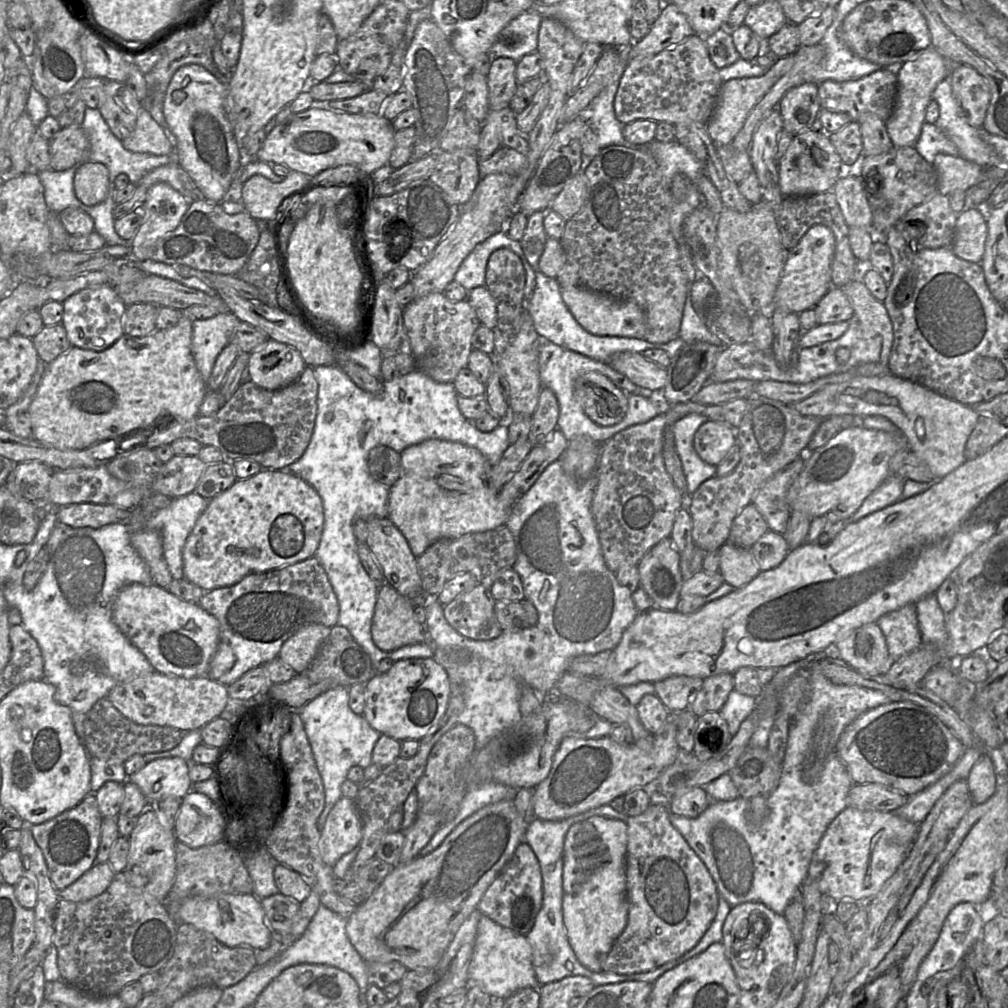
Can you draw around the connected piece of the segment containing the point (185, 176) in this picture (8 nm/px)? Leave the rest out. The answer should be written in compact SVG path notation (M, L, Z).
M177 162L155 168L147 173L136 186L150 188L157 183L167 183L180 194L190 205L197 200L193 191L198 188L190 175Z

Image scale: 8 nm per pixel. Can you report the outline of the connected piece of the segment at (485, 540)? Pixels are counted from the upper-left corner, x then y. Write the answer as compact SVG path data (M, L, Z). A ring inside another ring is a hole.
M502 525L493 530L469 533L455 539L437 540L417 558L417 565L423 593L438 596L447 581L462 573L471 573L478 584L490 589L498 574L506 568L513 568L516 560L514 537L511 531Z

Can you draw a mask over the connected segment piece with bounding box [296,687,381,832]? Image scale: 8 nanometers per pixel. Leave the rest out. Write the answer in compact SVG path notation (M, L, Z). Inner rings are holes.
M332 687L296 711L303 722L324 786L325 804L317 819L317 828L321 832L327 815L342 796L341 785L347 779L348 770L355 765L365 769L372 763L372 751L381 734L369 725L363 715L351 710L346 687Z

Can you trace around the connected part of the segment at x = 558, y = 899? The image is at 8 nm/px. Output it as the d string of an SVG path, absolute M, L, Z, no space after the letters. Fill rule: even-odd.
M575 816L559 821L535 818L528 824L524 835L524 841L530 845L538 859L542 876L542 905L533 927L526 935L532 949L532 966L536 979L539 985L558 981L567 976L584 976L591 979L595 985L618 984L625 981L643 981L653 984L663 973L681 964L680 958L669 961L650 971L636 974L622 975L605 971L592 972L579 962L568 943L562 916L563 849L564 839L569 828L577 822Z

